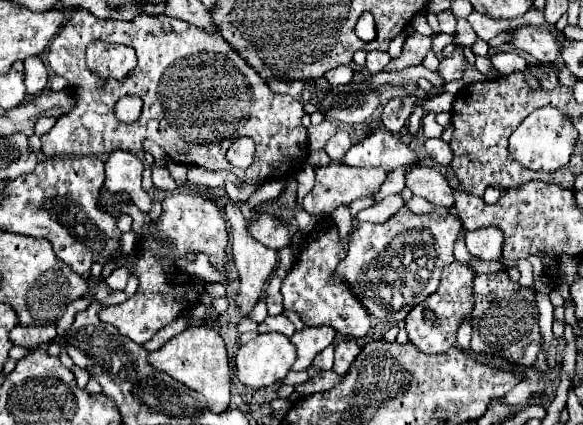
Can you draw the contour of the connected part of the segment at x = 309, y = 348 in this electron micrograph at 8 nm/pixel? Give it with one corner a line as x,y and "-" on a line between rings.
303,327
299,333
291,337
293,345
297,347
297,361
293,363
293,371
307,369
313,361
313,357
323,351
327,345
331,345
335,339
335,329
329,327

